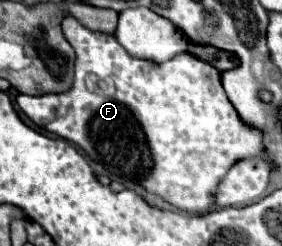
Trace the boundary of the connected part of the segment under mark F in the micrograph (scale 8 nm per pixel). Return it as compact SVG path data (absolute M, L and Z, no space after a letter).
M76 19L62 21L62 33L76 51L74 85L66 93L46 93L40 97L18 95L20 109L46 131L82 147L90 159L98 161L114 175L128 175L148 193L188 213L206 213L214 205L214 191L228 167L236 159L262 153L260 131L244 125L236 109L224 95L220 73L206 61L180 53L166 63L134 59L114 35L92 31Z

